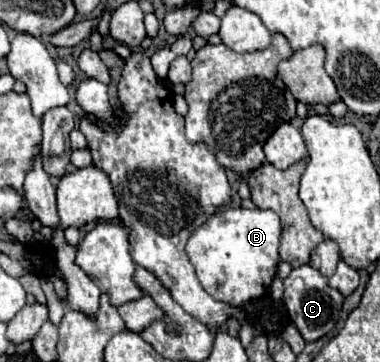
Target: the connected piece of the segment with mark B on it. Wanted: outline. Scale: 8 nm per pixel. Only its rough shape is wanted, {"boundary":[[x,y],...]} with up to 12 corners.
{"boundary":[[228,208],[186,244],[202,288],[240,306],[268,292],[280,218]]}

